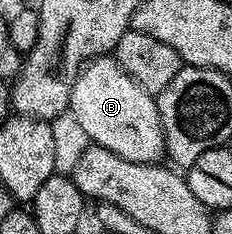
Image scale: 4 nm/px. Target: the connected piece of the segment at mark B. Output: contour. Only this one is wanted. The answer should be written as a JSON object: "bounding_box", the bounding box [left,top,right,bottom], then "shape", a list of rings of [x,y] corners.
{"bounding_box":[68,56,165,164],"shape":[[[102,56],[85,63],[71,88],[68,113],[95,146],[102,146],[123,160],[139,164],[162,161],[165,154],[163,124],[159,120],[157,99],[148,94],[127,72],[123,72],[116,57]]]}

